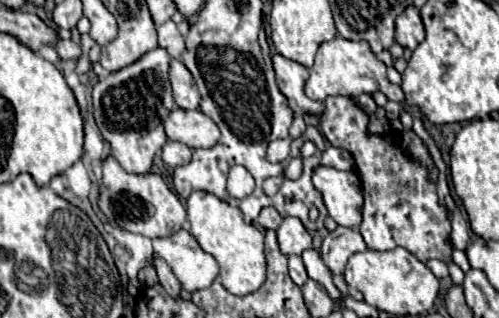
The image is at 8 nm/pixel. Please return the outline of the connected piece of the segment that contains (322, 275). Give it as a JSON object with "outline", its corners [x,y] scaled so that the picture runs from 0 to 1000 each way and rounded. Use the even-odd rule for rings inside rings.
{"outline":[[[617,783],[605,796],[605,814],[609,814],[609,833],[613,833],[613,852],[621,865],[621,877],[637,884],[653,915],[657,928],[669,940],[669,947],[681,947],[685,940],[685,921],[673,909],[673,896],[665,890],[665,858],[661,846],[645,827],[641,802],[629,789],[629,783]]]}

